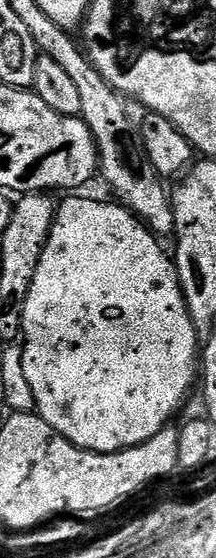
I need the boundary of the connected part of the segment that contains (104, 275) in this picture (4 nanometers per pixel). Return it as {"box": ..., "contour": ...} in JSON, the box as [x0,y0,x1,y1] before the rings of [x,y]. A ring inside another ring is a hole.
{"box":[21,195,199,453],"contour":[[[69,195],[58,204],[57,217],[53,221],[53,231],[49,242],[45,244],[35,279],[31,283],[31,295],[27,295],[27,307],[23,311],[21,328],[23,330],[23,371],[31,391],[35,391],[36,412],[55,431],[59,431],[80,449],[89,449],[92,453],[117,453],[121,449],[130,449],[142,445],[161,429],[177,413],[177,408],[185,401],[189,388],[194,388],[199,377],[199,334],[194,325],[185,297],[181,294],[181,280],[177,278],[177,266],[174,258],[161,250],[162,242],[154,237],[124,205],[109,201],[92,201],[89,197]]]}

